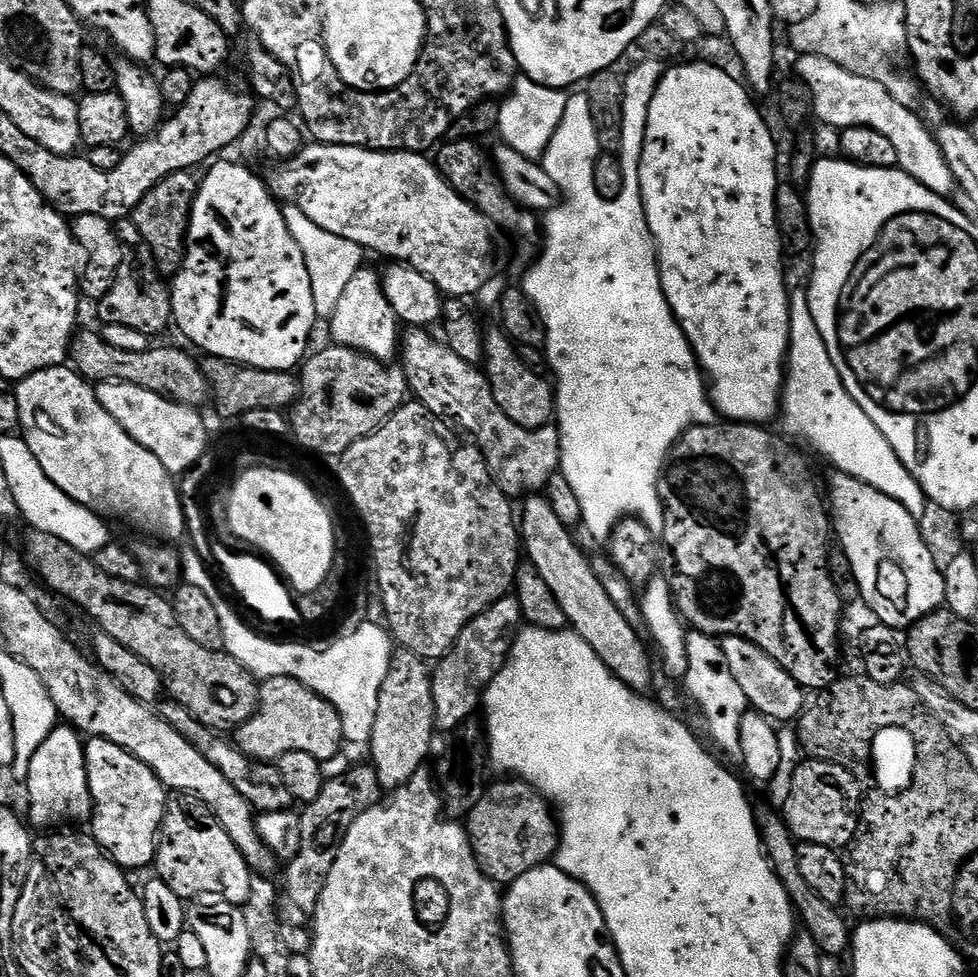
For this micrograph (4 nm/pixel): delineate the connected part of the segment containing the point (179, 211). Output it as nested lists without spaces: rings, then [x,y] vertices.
[[[191,171],[170,174],[132,211],[130,223],[140,231],[141,241],[152,251],[156,259],[154,268],[161,277],[172,278],[184,265],[184,253],[188,244],[188,223],[196,201],[198,180]]]

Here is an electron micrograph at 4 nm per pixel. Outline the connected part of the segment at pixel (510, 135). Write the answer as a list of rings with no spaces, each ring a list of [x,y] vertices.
[[[517,75],[511,92],[503,97],[500,104],[498,136],[504,139],[501,141],[518,154],[539,161],[558,130],[558,122],[562,122],[562,114],[566,114],[568,97],[567,91],[542,86],[526,75]]]

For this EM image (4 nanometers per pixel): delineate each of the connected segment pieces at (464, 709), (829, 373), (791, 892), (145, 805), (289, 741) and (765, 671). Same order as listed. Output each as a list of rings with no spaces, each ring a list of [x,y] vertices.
[[[515,595],[503,596],[482,615],[475,616],[470,621],[466,630],[462,630],[462,634],[457,638],[456,647],[435,665],[432,688],[438,720],[443,731],[446,729],[452,732],[459,729],[473,717],[471,715],[475,710],[477,713],[483,697],[482,681],[489,673],[495,674],[504,668],[508,653],[511,652],[512,644],[515,643],[516,635],[521,628],[520,604]]]
[[[807,295],[791,301],[792,305],[792,341],[788,343],[789,369],[796,368],[796,382],[785,381],[783,391],[796,392],[796,400],[785,399],[782,404],[784,424],[796,436],[809,440],[826,459],[835,471],[845,472],[848,476],[858,478],[870,486],[883,490],[898,502],[908,505],[912,513],[926,511],[930,503],[922,486],[906,466],[902,466],[902,458],[894,454],[894,446],[886,442],[882,430],[874,426],[874,422],[850,398],[842,378],[836,374],[836,367],[826,350],[826,342],[818,334],[818,322],[812,320],[812,311]]]
[[[760,812],[758,816],[760,825],[760,840],[764,843],[764,850],[768,854],[768,861],[772,864],[772,869],[778,874],[778,878],[782,882],[782,886],[788,891],[788,896],[792,900],[795,911],[798,913],[799,919],[804,920],[807,931],[812,934],[814,939],[820,945],[820,951],[829,957],[840,956],[849,951],[850,948],[850,924],[844,921],[844,916],[835,907],[824,902],[819,898],[806,884],[805,878],[799,873],[799,854],[797,852],[798,841],[787,824],[784,823],[783,815],[772,812]]]
[[[89,739],[84,753],[93,803],[92,839],[125,870],[144,868],[147,864],[149,867],[156,858],[160,827],[164,825],[164,807],[168,804],[169,793],[164,784],[150,766],[109,740]]]
[[[294,678],[263,681],[260,684],[260,707],[245,724],[235,729],[234,736],[235,745],[245,755],[267,762],[279,761],[282,754],[290,754],[294,750],[321,758],[336,756],[340,747],[346,744],[338,710]]]
[[[737,636],[723,637],[722,645],[735,681],[742,686],[749,705],[757,713],[772,722],[779,722],[778,720],[792,722],[803,713],[806,707],[805,689],[801,688],[798,682],[794,682],[794,678],[790,678],[790,674],[786,674],[786,670],[782,670],[782,666],[778,666],[778,662],[774,662],[774,658],[770,658],[770,654],[766,654],[746,638]]]

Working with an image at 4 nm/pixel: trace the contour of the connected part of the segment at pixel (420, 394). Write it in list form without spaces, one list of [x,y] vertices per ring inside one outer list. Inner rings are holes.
[[[412,330],[403,337],[402,340],[402,367],[411,395],[421,404],[425,404],[428,410],[449,425],[457,424],[460,428],[465,428],[473,436],[475,447],[484,454],[484,459],[488,462],[488,468],[492,472],[492,477],[496,479],[496,484],[510,498],[523,497],[525,494],[536,494],[547,489],[550,478],[560,472],[560,430],[555,426],[546,428],[530,429],[518,426],[518,422],[510,422],[506,414],[494,402],[494,394],[488,385],[488,377],[477,365],[470,362],[462,362],[454,350],[450,350],[447,343],[435,340],[428,330]]]

